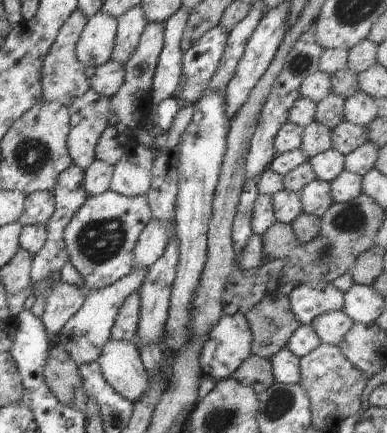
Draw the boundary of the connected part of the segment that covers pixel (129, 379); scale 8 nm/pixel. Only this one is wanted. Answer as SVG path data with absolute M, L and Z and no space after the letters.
M109 340L98 357L106 382L125 399L141 400L150 384L148 371L139 356L138 347L127 340Z

